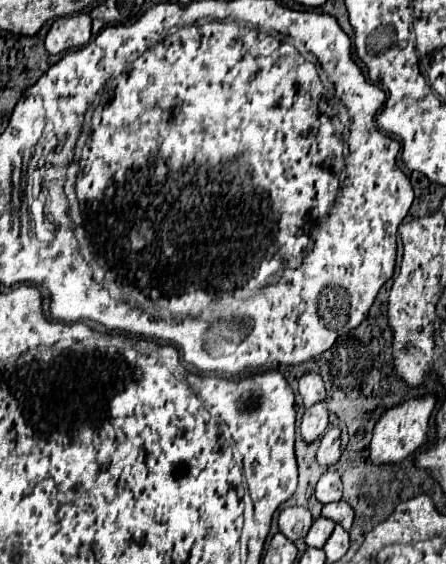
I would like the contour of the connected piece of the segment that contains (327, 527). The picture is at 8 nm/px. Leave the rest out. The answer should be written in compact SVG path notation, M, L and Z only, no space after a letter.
M319 516L319 518L313 522L311 530L307 532L305 544L307 544L307 546L315 546L315 548L323 548L323 544L325 544L327 538L331 536L333 528L335 528L335 522L333 522L333 520L327 520L327 518Z

